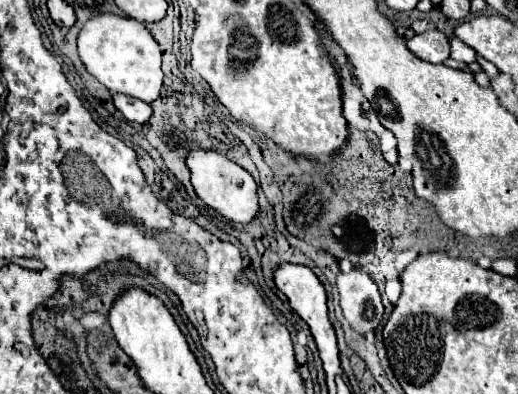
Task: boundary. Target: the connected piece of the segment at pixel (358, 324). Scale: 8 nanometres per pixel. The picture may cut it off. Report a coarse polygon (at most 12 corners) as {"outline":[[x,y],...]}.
{"outline":[[360,268],[336,280],[342,314],[358,334],[374,332],[384,306]]}

